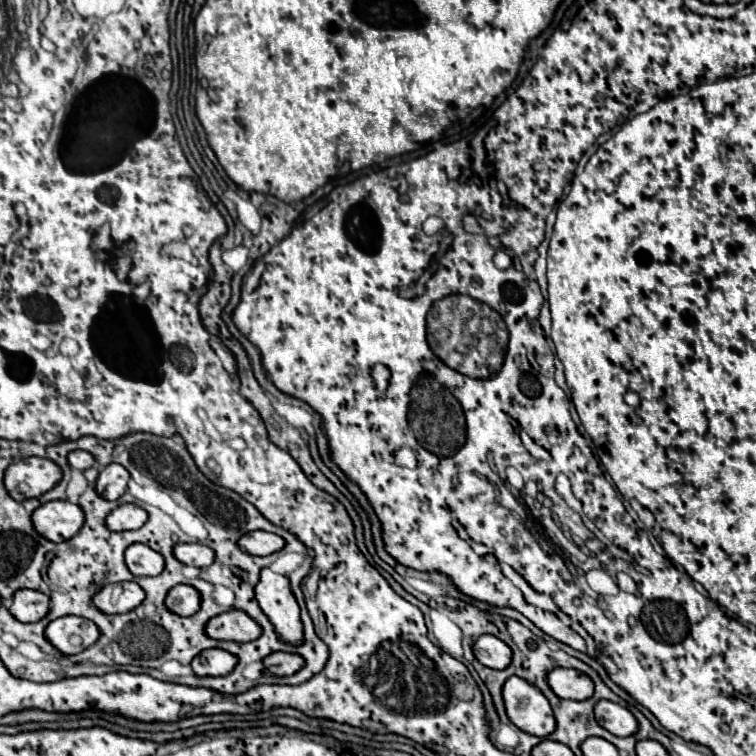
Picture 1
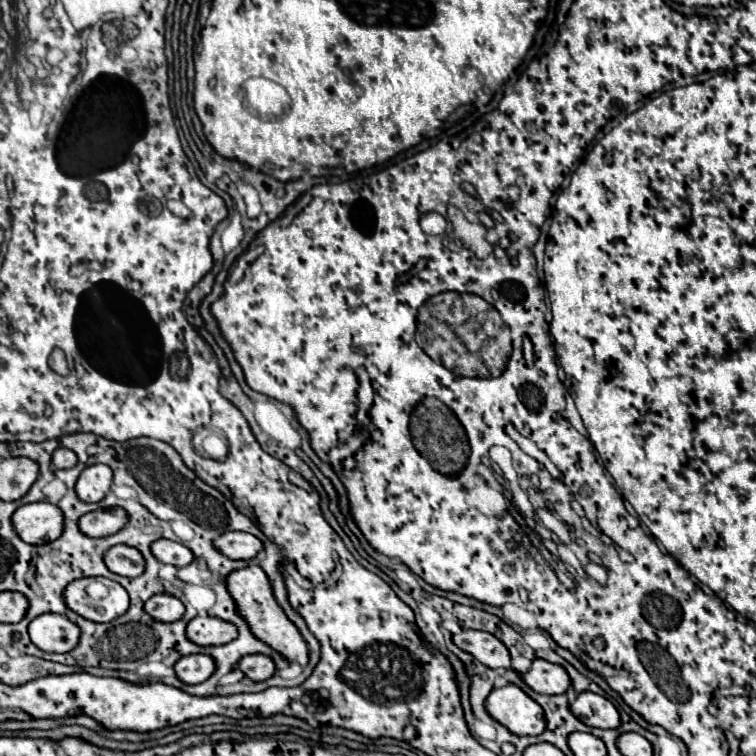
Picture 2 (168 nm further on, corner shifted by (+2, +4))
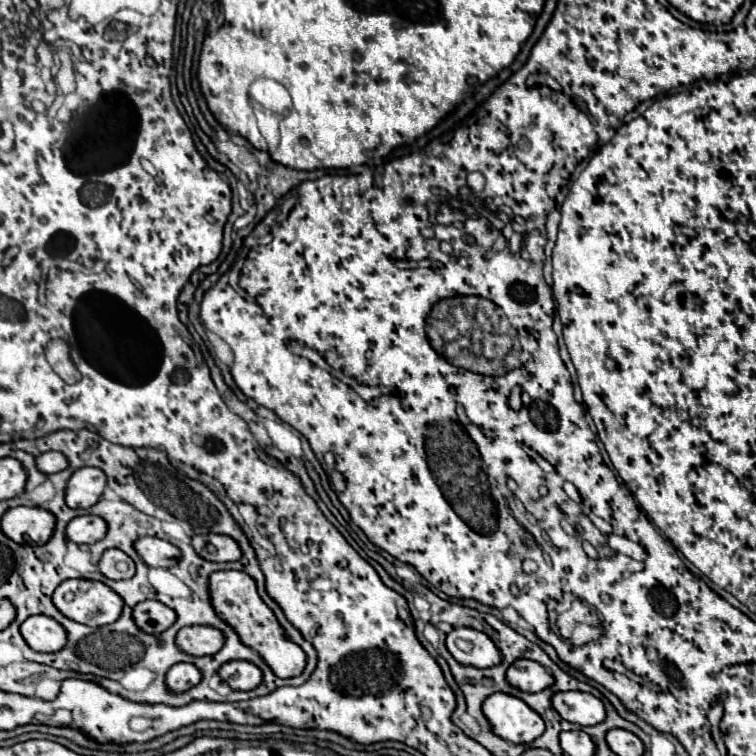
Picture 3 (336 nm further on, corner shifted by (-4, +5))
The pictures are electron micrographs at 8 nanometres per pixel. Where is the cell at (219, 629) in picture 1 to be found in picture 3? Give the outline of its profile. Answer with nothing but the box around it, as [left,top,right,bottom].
[176,626,224,656]

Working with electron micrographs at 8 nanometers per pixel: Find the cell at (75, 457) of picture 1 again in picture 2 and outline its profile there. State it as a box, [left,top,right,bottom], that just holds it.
[52,447,76,469]

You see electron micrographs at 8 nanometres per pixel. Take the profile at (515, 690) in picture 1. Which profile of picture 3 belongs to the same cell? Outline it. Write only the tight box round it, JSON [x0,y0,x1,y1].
[482,692,546,744]

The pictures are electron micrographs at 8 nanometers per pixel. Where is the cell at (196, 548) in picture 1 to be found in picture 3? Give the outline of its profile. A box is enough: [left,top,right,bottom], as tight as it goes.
[134,538,182,568]

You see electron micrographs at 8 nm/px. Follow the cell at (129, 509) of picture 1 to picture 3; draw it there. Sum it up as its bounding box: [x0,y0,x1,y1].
[66,516,106,544]

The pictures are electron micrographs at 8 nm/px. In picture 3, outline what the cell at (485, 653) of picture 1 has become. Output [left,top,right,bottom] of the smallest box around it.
[446,628,502,668]

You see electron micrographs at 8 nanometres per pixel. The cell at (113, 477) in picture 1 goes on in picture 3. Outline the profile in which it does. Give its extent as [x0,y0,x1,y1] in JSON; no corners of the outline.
[66,468,106,508]

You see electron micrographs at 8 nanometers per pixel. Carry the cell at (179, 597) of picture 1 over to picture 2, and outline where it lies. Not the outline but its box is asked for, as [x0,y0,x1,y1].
[144,595,184,623]

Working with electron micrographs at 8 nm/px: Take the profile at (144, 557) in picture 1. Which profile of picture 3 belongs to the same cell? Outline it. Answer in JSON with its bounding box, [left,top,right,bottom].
[98,548,136,580]

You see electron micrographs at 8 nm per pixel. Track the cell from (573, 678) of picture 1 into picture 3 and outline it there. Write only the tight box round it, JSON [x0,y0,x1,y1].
[506,658,554,692]

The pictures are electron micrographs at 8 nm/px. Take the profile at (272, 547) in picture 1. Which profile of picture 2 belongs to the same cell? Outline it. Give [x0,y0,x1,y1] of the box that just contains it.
[212,531,262,561]

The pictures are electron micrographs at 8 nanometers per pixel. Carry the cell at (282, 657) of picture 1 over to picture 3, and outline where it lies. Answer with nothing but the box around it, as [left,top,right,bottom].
[220,660,262,690]

